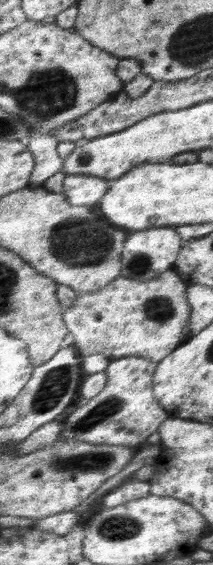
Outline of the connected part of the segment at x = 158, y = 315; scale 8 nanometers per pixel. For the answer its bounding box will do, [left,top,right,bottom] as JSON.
[64,269,192,360]

